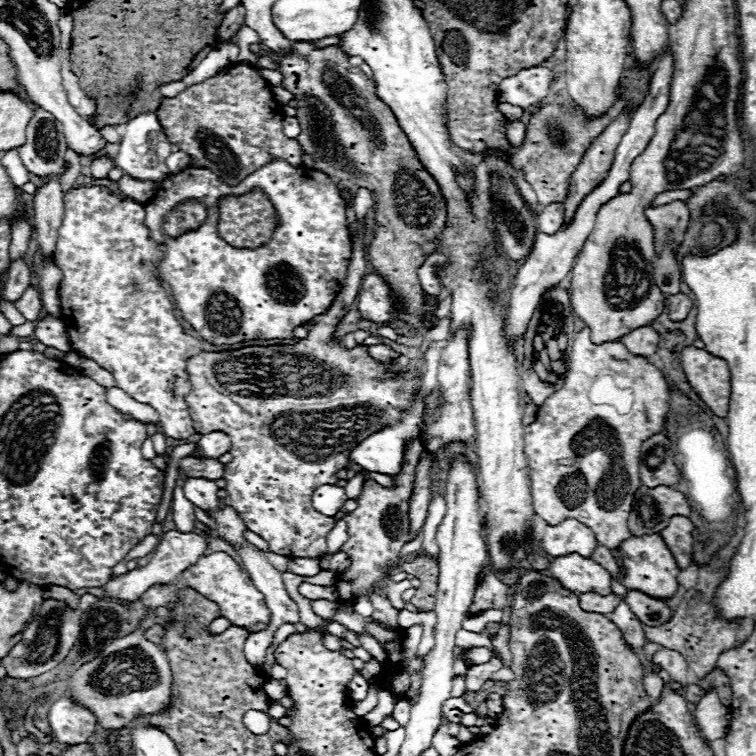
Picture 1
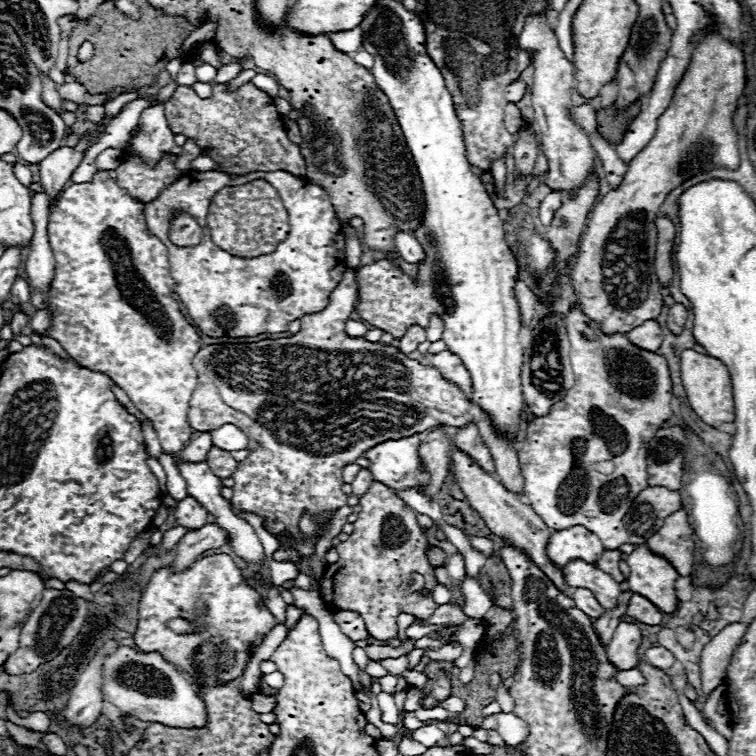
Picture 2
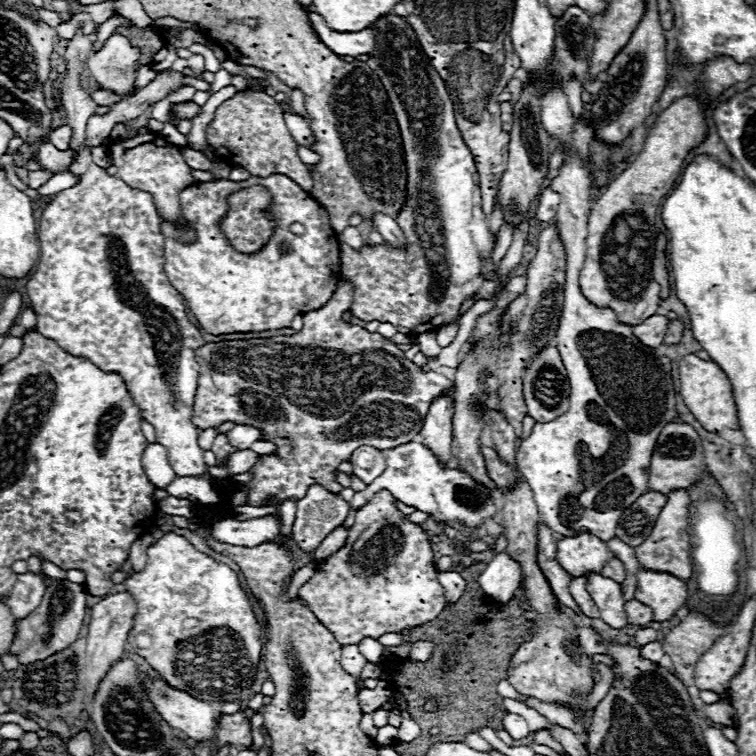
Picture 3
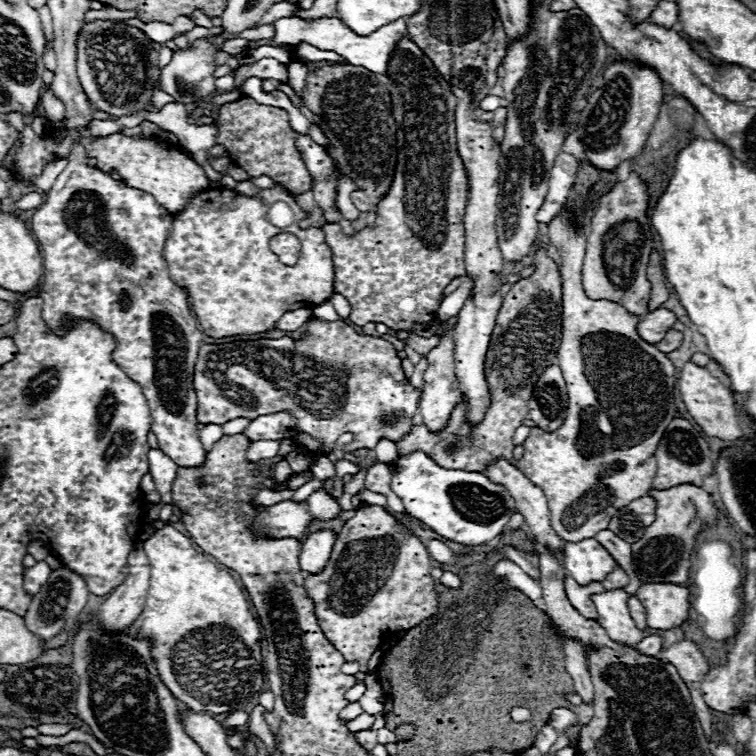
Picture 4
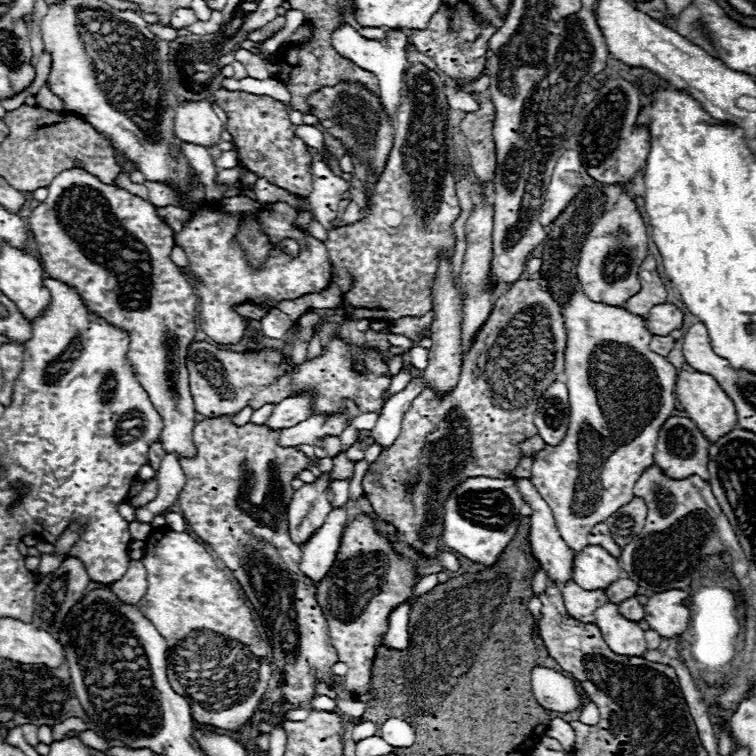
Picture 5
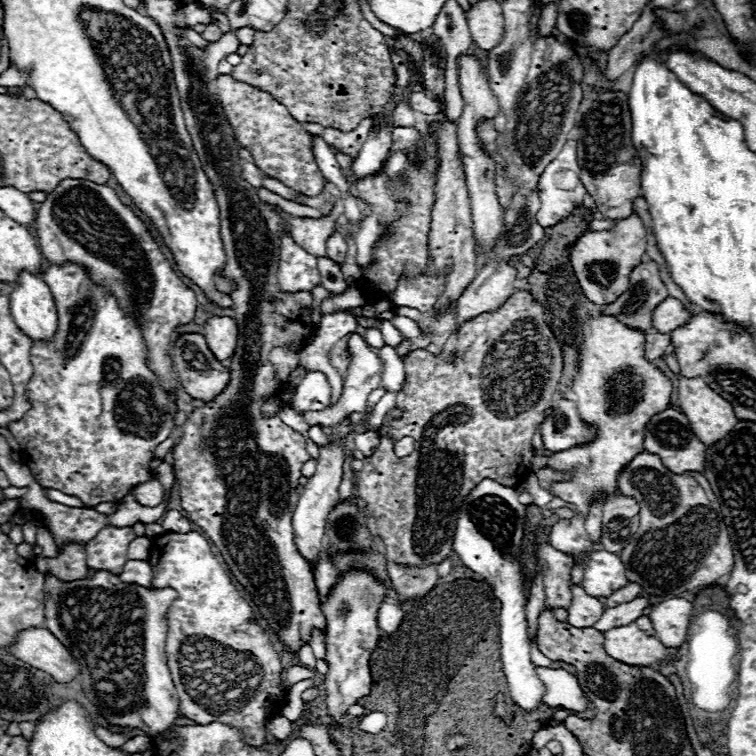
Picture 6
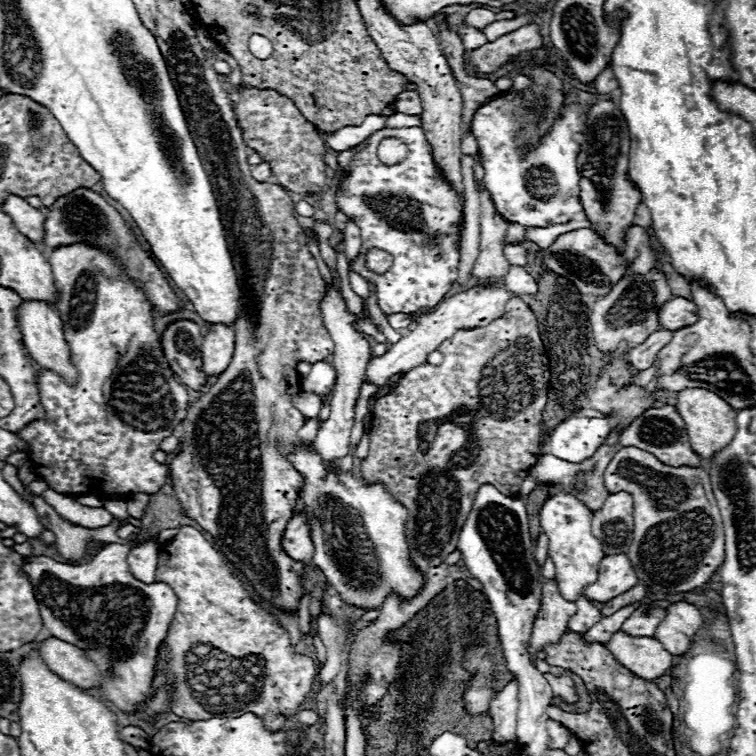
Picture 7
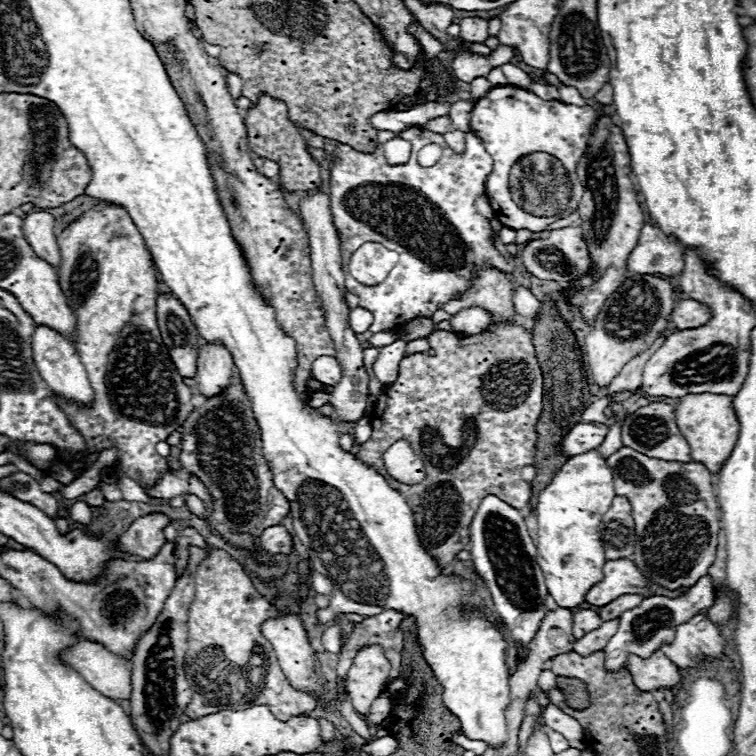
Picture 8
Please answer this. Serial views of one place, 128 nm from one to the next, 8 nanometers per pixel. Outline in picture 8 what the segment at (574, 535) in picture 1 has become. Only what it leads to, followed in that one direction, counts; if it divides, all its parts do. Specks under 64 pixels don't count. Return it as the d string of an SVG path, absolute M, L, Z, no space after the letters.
M606 560L604 578L588 590L586 602L594 606L608 604L608 600L616 600L616 596L622 596L624 592L640 592L644 598L652 596L644 574L632 560Z

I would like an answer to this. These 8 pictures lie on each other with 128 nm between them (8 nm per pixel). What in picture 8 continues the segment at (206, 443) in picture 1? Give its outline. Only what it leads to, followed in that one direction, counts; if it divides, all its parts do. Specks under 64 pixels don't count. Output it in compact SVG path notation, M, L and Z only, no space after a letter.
M320 356L312 364L312 376L314 380L326 384L326 386L336 386L342 380L342 364L334 356Z

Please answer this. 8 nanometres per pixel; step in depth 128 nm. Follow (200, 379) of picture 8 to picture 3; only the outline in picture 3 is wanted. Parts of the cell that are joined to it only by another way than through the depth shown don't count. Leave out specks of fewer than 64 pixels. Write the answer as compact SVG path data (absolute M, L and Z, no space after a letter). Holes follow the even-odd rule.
M272 174L268 178L252 176L242 182L218 180L218 182L206 182L206 184L192 184L180 192L180 208L182 208L184 220L194 228L198 240L190 244L182 244L176 232L162 232L164 234L164 256L166 256L164 270L172 286L184 296L190 312L200 322L202 330L206 330L208 334L220 336L220 334L232 334L232 332L264 332L264 330L288 328L296 314L322 308L334 294L338 274L340 274L340 258L338 258L340 250L336 244L336 234L330 226L326 210L314 198L304 196L304 190L296 182L292 182L288 176ZM250 186L264 186L270 190L272 194L270 210L276 212L280 218L276 220L274 234L270 236L266 246L260 248L260 252L242 254L242 252L236 252L232 244L224 238L220 230L220 222L228 212L230 194L250 188ZM294 222L304 224L306 232L302 236L296 236L290 232L290 224ZM282 240L288 240L288 244L294 248L292 254L280 254L278 244Z

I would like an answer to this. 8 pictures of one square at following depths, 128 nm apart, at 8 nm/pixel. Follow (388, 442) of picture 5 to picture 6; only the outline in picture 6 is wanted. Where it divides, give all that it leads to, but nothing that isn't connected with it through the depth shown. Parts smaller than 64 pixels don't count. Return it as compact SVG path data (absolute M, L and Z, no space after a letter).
M404 437L395 442L395 453L398 457L404 457L414 450L414 439L411 437Z

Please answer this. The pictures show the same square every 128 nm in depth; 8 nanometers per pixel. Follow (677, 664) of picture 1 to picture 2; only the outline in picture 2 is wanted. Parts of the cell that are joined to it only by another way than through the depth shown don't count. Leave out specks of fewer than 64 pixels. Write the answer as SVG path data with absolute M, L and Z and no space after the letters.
M664 646L648 648L648 650L644 652L644 658L646 658L652 666L662 668L662 670L666 670L666 668L670 668L670 666L674 664L674 656L672 656L672 652L668 652Z

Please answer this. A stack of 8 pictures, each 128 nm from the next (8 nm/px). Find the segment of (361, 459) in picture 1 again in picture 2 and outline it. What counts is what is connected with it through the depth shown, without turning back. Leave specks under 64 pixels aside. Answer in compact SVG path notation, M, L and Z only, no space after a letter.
M408 436L404 440L388 440L364 452L372 466L370 472L376 482L386 484L392 490L422 490L430 482L430 474L422 468L420 456L420 438Z

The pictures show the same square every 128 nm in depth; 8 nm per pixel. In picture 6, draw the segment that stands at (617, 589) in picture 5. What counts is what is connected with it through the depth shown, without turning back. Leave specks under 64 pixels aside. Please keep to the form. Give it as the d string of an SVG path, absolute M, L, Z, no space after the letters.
M630 582L630 584L626 584L624 588L616 590L612 596L608 596L608 598L602 598L602 602L604 602L608 608L614 608L614 606L618 606L618 604L632 602L634 598L638 598L638 594L640 594L640 592L642 592L640 584L634 584L634 582Z

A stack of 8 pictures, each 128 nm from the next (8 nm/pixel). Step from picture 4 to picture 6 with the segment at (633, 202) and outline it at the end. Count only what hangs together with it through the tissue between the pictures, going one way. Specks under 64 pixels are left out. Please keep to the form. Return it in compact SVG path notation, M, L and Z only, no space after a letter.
M636 214L618 220L616 228L612 232L586 232L582 234L570 248L570 262L572 270L578 278L580 288L584 290L584 296L594 304L610 304L624 292L628 286L628 276L632 268L636 268L642 262L642 256L646 252L646 232Z

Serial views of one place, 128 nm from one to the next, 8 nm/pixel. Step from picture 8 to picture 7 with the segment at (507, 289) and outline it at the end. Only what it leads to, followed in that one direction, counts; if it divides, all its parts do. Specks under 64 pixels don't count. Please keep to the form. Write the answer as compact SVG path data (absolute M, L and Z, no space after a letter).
M488 190L480 192L480 204L480 254L476 258L472 276L478 278L478 286L496 286L508 272L508 260L504 258L508 220L498 214Z

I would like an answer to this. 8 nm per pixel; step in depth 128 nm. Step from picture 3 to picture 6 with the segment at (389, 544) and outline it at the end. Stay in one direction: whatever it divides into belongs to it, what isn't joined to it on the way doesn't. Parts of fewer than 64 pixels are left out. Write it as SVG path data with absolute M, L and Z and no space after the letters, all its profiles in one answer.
M350 570L342 578L338 578L338 584L334 586L328 600L322 604L322 612L326 614L326 662L328 662L328 674L324 680L326 688L326 706L328 714L332 716L332 722L336 726L344 726L348 722L346 710L352 706L358 698L366 696L372 686L370 678L370 654L378 646L380 632L378 632L378 608L384 600L386 586L376 582L368 572Z

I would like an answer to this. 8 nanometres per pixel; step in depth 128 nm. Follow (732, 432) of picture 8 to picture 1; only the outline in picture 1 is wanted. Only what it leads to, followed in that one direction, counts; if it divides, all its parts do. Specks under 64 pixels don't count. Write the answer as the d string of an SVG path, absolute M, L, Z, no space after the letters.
M686 346L682 350L682 370L688 384L712 414L726 418L730 402L730 370L726 360L712 356L706 350Z

